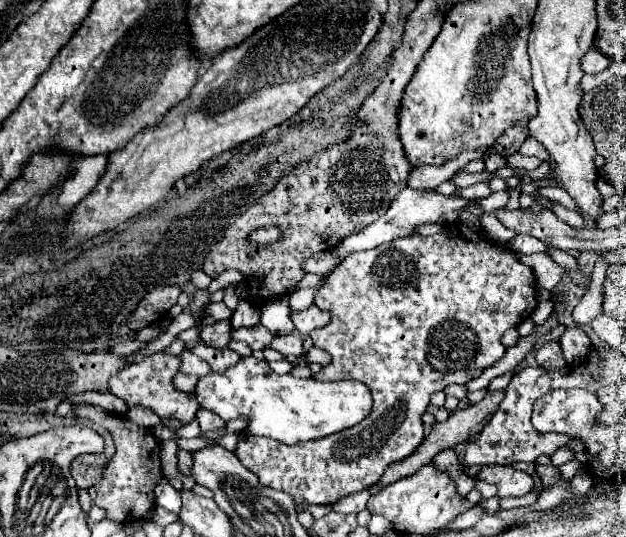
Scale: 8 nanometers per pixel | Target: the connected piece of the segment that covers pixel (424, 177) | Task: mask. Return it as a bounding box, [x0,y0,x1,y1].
[407,151,483,189]

